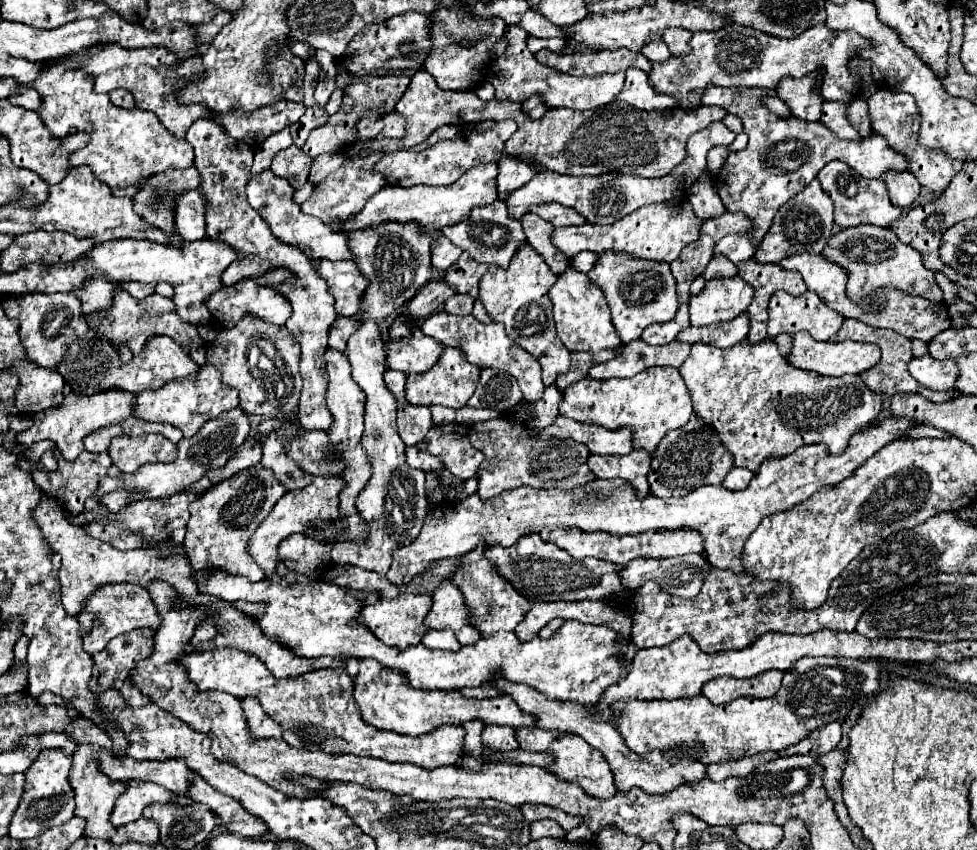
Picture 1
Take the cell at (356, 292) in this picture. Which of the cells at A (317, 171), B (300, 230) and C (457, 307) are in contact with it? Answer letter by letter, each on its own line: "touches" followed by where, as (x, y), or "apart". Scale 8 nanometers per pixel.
A: apart
B: touches (331, 260)
C: apart

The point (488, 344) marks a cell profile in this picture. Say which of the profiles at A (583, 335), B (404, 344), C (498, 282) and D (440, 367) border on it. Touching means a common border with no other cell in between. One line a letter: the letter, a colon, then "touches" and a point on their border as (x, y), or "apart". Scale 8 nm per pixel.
A: apart
B: touches (431, 337)
C: touches (523, 349)
D: touches (464, 356)

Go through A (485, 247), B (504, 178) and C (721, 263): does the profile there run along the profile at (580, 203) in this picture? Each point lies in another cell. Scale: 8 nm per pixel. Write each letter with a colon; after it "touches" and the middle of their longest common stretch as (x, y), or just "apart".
A: touches (509, 214)
B: touches (520, 187)
C: apart

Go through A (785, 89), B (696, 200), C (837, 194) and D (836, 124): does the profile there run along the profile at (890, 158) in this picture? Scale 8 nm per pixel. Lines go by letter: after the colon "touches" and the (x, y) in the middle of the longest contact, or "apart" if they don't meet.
A: touches (804, 119)
B: touches (719, 195)
C: touches (849, 167)
D: touches (836, 134)

